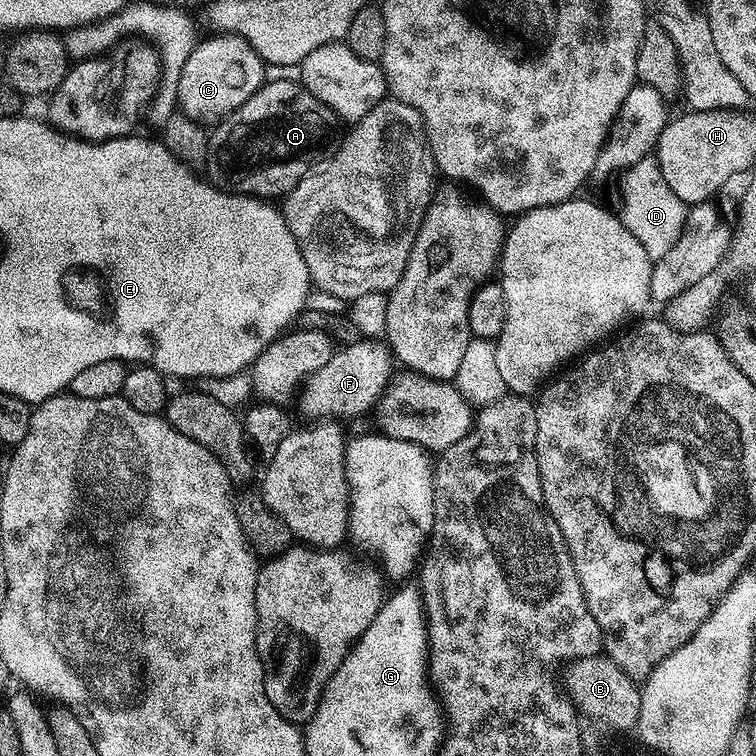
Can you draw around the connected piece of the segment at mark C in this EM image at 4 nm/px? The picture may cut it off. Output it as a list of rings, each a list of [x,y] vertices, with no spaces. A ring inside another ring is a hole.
[[[212,34],[209,37],[209,40],[201,39],[190,58],[186,58],[186,66],[182,66],[182,74],[178,78],[176,99],[179,111],[205,126],[215,125],[238,110],[246,98],[266,83],[264,59],[252,49],[250,42],[241,36],[227,34]]]

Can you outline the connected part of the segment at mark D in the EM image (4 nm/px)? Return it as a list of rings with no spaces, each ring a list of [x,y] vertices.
[[[655,155],[642,158],[642,162],[634,162],[634,166],[623,173],[621,180],[624,181],[620,184],[620,200],[624,203],[624,209],[619,209],[618,215],[624,221],[626,230],[630,230],[630,234],[642,242],[646,254],[654,262],[678,242],[688,217],[689,205],[678,198],[670,186],[666,186],[666,178],[662,178],[662,170]]]

